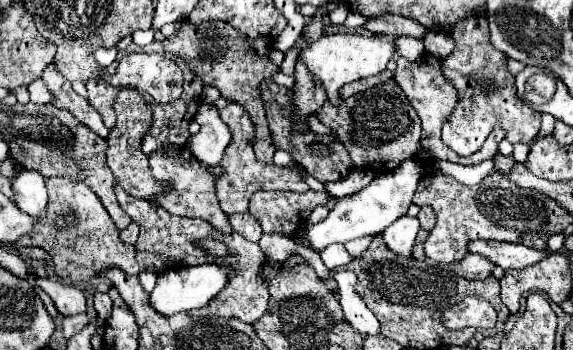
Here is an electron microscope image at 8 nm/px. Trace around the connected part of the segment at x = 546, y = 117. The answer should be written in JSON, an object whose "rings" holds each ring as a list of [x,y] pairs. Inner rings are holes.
{"rings":[[[547,113],[542,114],[541,117],[541,129],[538,135],[534,138],[533,143],[542,137],[550,134],[554,130],[555,118]]]}

